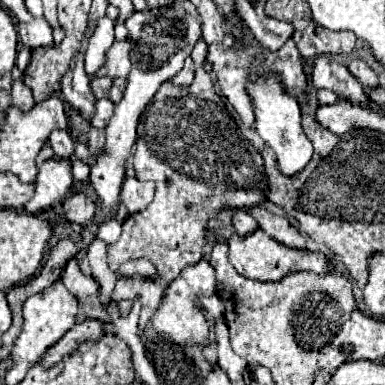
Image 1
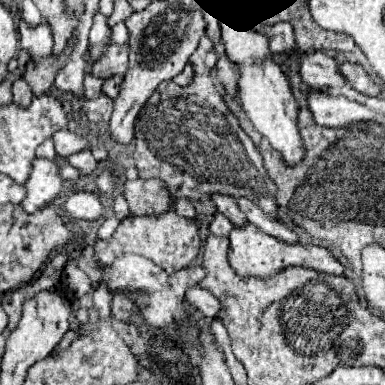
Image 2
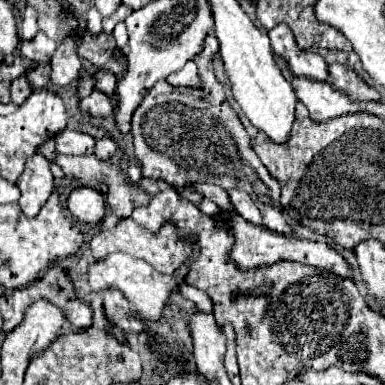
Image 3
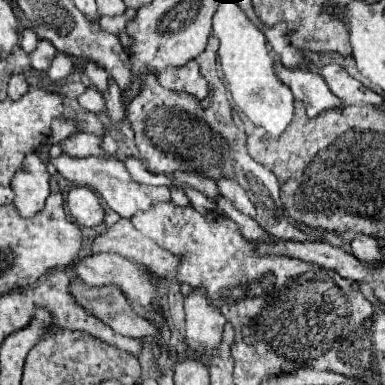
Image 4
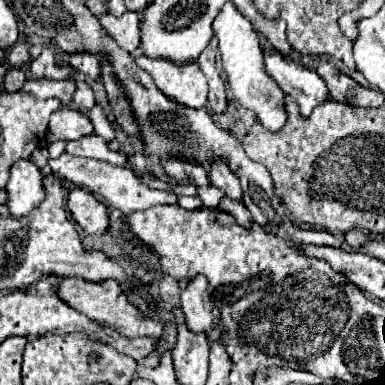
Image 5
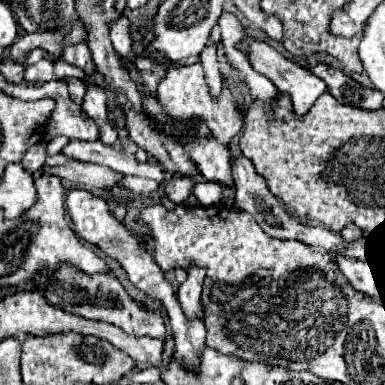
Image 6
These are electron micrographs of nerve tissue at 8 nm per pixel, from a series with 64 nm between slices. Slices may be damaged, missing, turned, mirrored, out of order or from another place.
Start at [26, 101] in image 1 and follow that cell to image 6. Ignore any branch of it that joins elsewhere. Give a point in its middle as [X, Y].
[14, 72]

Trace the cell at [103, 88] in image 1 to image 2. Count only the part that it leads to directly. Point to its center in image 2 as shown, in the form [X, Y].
[94, 86]

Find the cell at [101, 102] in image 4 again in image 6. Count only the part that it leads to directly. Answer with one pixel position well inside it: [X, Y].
[77, 89]

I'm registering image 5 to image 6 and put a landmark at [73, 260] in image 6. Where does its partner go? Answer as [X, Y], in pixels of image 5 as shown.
[73, 260]

